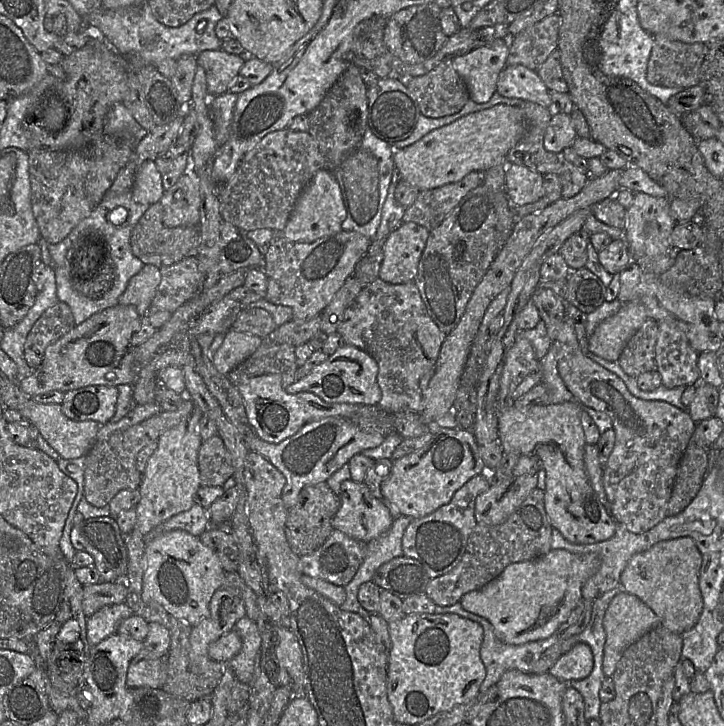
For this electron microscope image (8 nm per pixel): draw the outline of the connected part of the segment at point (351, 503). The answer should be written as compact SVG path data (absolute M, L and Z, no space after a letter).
M343 481L339 498L339 510L332 519L333 529L368 543L391 527L393 517L390 510L371 494L364 482Z

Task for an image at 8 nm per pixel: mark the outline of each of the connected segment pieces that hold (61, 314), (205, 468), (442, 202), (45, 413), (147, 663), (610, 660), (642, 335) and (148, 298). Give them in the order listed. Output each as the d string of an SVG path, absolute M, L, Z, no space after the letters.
M59 301L45 310L26 338L24 357L27 364L37 369L44 359L46 348L75 326L72 311L66 303Z
M218 434L202 442L198 465L202 486L222 487L234 474L231 455Z
M472 171L458 182L449 183L434 189L420 191L414 203L406 208L402 221L415 222L424 226L428 231L433 230L441 224L445 217L471 190L483 183L483 173L484 172Z
M33 399L18 411L38 428L43 438L64 459L85 456L97 441L102 426L94 420L71 420L63 413L61 405L40 404Z
M167 657L131 661L126 685L131 688L150 687L161 689L167 679Z
M622 591L611 600L604 615L603 626L606 633L603 673L605 677L612 678L624 651L644 634L655 627L661 626L661 621L653 610L638 597L627 593L626 591Z
M648 319L629 340L617 361L622 370L633 378L657 371L655 346L658 337L657 322Z
M145 264L128 282L118 300L118 305L133 305L138 314L144 317L151 306L156 289L161 282L160 268Z

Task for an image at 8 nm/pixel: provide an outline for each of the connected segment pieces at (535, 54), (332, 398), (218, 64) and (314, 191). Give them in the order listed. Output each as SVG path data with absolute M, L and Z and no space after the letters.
M550 15L510 38L507 65L523 65L537 71L558 48L561 17Z
M345 344L327 360L315 366L308 375L285 389L290 394L311 392L331 403L377 405L381 399L377 374L378 365L371 355L353 345Z
M221 49L201 52L196 58L205 71L209 98L226 93L246 61L246 57Z
M321 169L308 182L300 194L294 210L282 231L282 236L293 242L311 243L319 238L334 235L342 229L342 222L347 216L340 186L333 174Z

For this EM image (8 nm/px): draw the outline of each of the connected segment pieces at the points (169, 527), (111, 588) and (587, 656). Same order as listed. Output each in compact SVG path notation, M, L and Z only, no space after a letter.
M194 503L189 510L178 513L153 528L143 539L147 544L153 539L175 529L184 530L193 536L199 537L208 527L207 509Z
M127 575L122 582L84 585L83 611L88 618L102 607L113 604L121 604L126 601L128 594Z
M585 643L574 645L563 654L549 669L548 673L555 678L569 683L588 677L593 669L594 660L591 648Z

